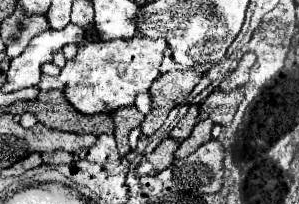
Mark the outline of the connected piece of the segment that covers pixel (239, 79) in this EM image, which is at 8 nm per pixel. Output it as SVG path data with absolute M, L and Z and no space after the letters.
M245 53L243 59L239 61L239 65L235 67L235 71L227 79L221 81L219 89L221 91L233 91L237 87L243 87L249 81L249 69L253 67L253 63L255 63L255 53Z

